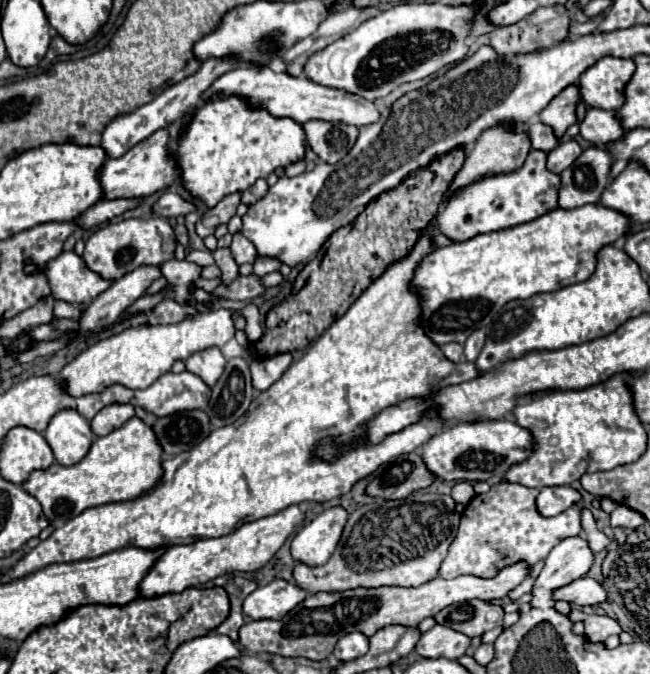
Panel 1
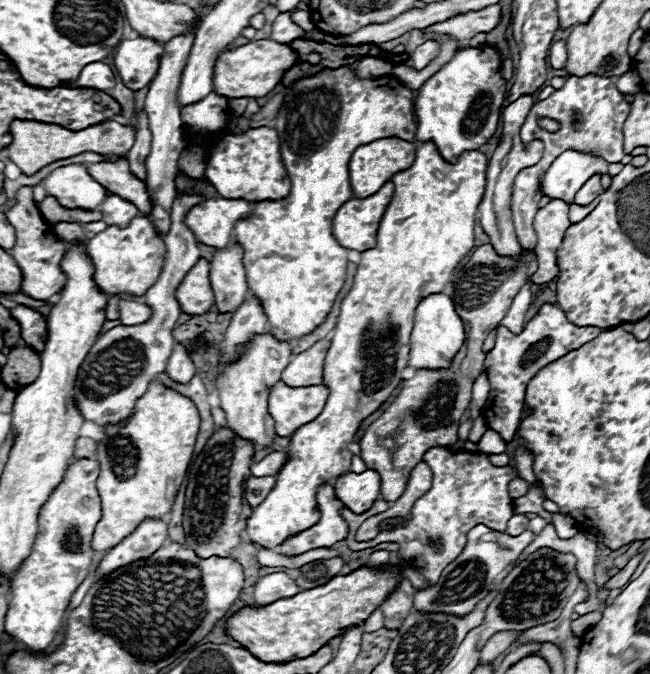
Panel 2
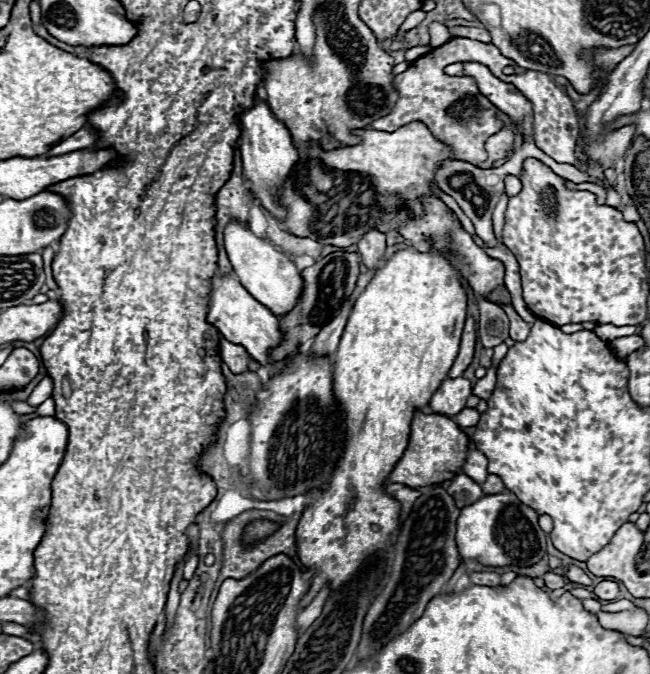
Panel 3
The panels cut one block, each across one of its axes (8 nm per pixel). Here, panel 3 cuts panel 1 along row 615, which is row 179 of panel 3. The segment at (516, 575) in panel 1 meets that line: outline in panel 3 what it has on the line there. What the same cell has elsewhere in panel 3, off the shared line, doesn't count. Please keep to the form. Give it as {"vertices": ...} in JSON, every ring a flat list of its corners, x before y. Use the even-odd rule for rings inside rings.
{"vertices":[[422,122,406,124,394,132,380,130,356,130,362,138,358,146,342,146,330,152,322,152,318,146,300,150,298,166,286,178,282,188,282,204,288,210,282,226,286,232,312,238,322,246,332,244,348,248,360,242,360,238,370,230,378,228,382,234,398,230,410,218,424,216,424,196,438,196,430,184,436,184,436,170,446,160,458,160,450,146,438,142]]}

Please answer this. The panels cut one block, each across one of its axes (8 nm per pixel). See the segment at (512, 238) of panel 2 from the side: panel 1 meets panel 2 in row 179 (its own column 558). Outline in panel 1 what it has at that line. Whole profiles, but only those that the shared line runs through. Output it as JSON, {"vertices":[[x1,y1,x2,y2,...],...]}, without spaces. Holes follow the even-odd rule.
{"vertices":[[554,486,554,488,542,488,536,498,536,508,542,516,552,518,568,510,572,504,580,502,580,492,576,492,570,486]]}

